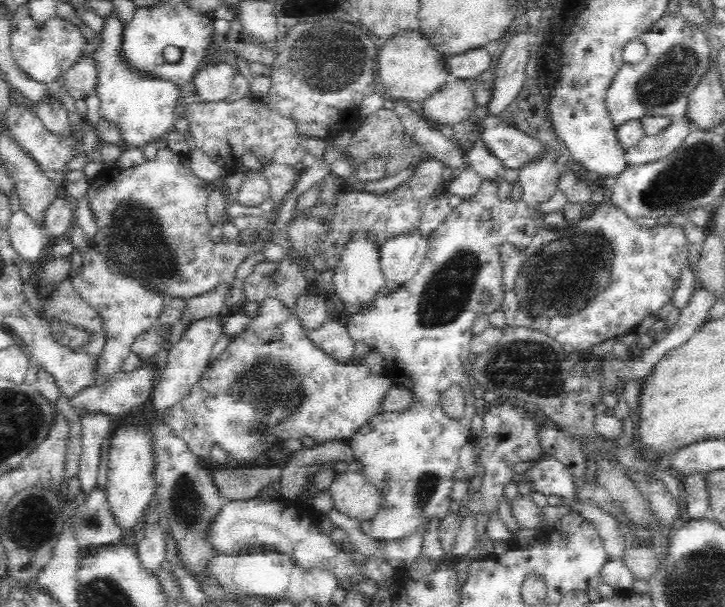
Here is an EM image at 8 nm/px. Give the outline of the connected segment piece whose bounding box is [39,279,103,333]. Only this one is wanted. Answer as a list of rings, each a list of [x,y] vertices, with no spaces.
[[[64,280],[55,292],[42,302],[40,316],[59,318],[86,332],[100,332],[103,318],[78,294],[70,280]]]

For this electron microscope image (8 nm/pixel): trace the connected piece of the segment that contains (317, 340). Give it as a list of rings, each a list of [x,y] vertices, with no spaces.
[[[328,319],[320,328],[309,331],[316,346],[338,362],[350,362],[354,356],[354,342],[344,321]]]

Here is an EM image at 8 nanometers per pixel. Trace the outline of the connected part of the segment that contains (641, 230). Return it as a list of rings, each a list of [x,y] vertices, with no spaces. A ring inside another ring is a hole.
[[[608,201],[595,205],[594,209],[595,211],[590,217],[582,219],[577,225],[570,227],[570,234],[566,238],[560,236],[556,242],[554,242],[554,238],[548,240],[548,228],[541,226],[532,242],[524,248],[517,249],[509,242],[504,242],[500,246],[500,261],[502,261],[503,274],[503,301],[500,309],[504,311],[508,327],[526,327],[533,331],[547,334],[550,338],[556,340],[558,344],[561,344],[564,351],[582,352],[583,350],[591,349],[592,346],[596,346],[601,342],[622,336],[622,334],[635,333],[636,326],[644,320],[644,316],[654,317],[667,302],[671,301],[673,292],[677,288],[680,270],[687,260],[688,243],[686,234],[684,234],[684,228],[669,222],[658,222],[653,228],[640,227],[638,223],[628,218],[624,212]]]

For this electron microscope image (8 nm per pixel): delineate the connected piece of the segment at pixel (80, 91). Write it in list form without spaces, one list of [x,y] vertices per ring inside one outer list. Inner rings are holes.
[[[96,54],[82,58],[63,73],[63,78],[63,88],[75,100],[84,99],[88,94],[92,94],[94,90],[97,90],[98,80],[100,80],[100,70],[96,65]]]

